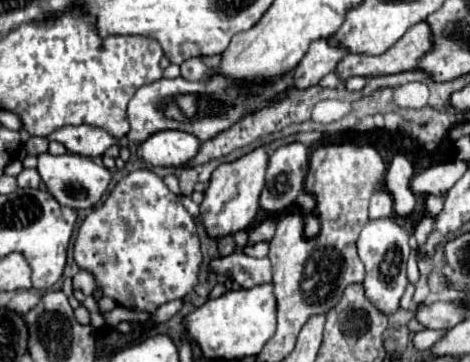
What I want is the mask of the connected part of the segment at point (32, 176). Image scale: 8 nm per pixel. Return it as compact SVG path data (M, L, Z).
M23 169L17 175L17 183L19 183L19 187L39 187L41 177L39 177L39 173L35 169Z

